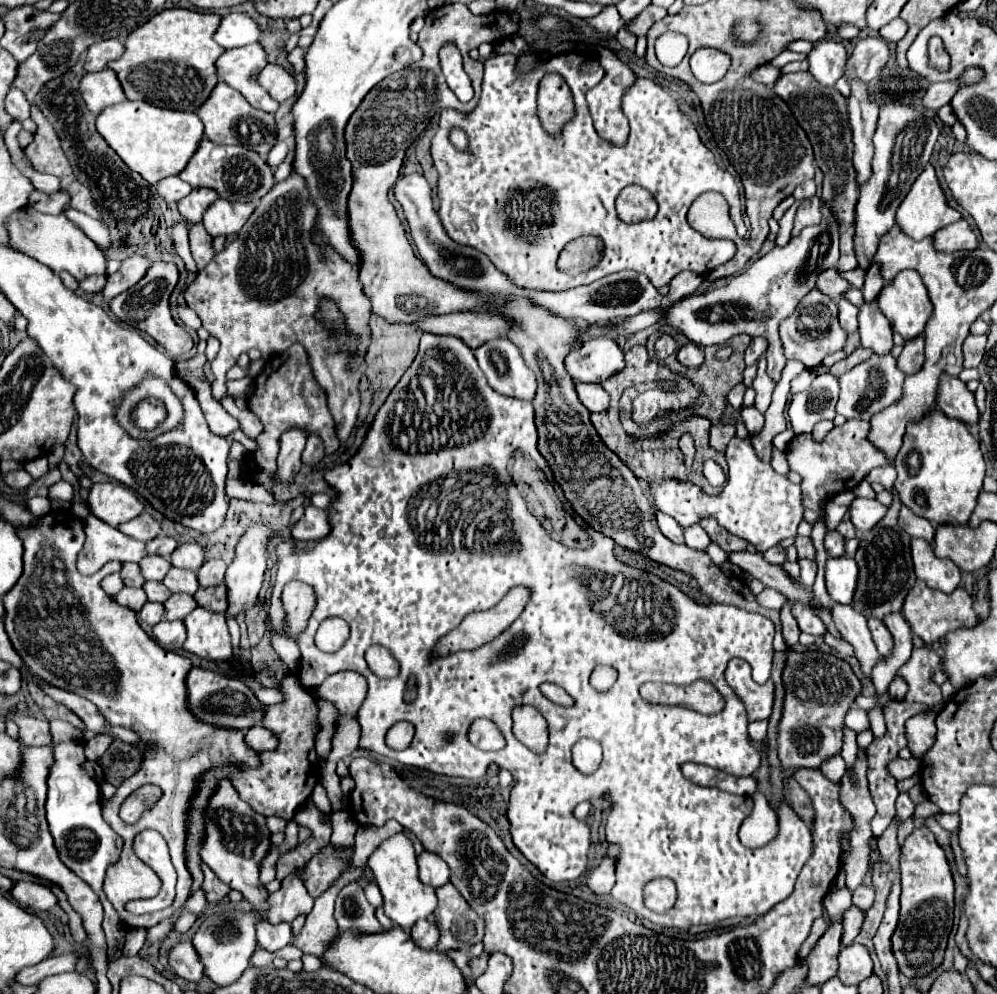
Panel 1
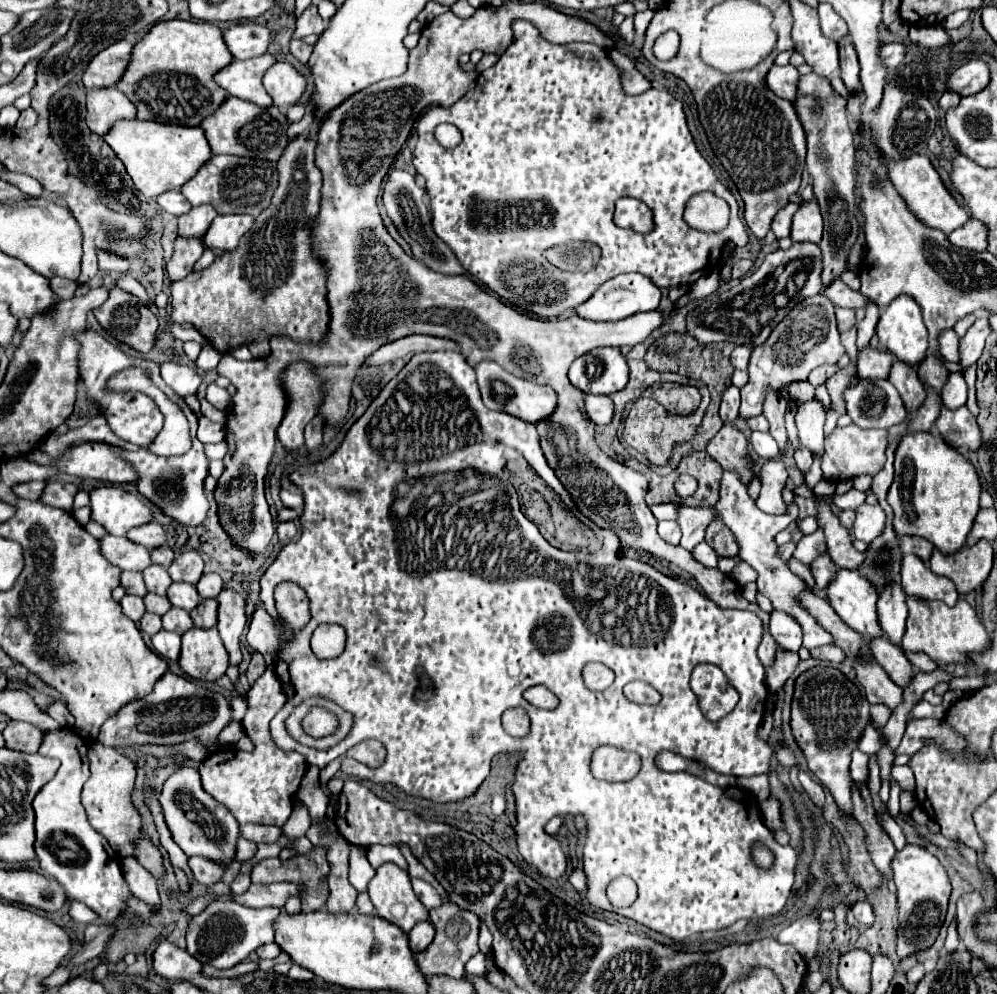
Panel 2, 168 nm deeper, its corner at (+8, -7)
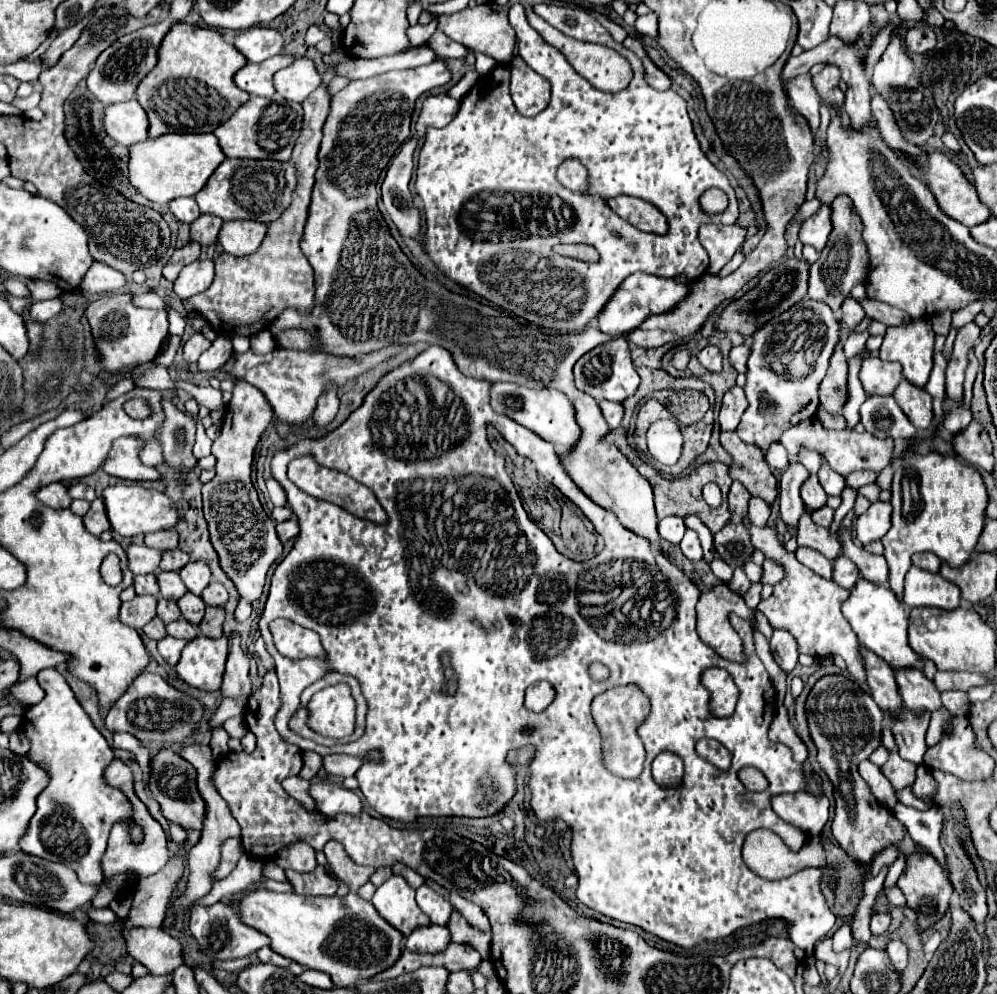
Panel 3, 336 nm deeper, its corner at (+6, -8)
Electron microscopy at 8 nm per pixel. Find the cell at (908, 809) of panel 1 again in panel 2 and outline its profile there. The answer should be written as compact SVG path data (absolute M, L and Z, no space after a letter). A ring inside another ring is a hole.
M902 792L900 794L900 812L902 814L910 814L912 808L916 808L916 798L914 798L914 792Z

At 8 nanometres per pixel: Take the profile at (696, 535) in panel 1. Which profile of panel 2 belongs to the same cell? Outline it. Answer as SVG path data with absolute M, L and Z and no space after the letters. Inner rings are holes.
M706 542L698 544L698 546L692 550L692 556L694 556L700 564L704 564L706 568L716 568L716 564L718 564L716 552L714 552Z

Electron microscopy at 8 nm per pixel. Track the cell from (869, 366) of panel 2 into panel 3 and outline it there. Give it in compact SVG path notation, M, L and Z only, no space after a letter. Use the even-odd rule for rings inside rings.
M868 357L862 361L860 381L868 395L892 395L902 381L902 369L898 363Z

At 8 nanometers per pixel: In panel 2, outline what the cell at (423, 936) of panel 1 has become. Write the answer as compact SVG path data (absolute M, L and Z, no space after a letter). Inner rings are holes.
M426 920L426 922L418 922L410 932L408 932L408 940L410 940L410 950L414 954L422 952L424 948L428 948L428 944L434 940L434 926Z

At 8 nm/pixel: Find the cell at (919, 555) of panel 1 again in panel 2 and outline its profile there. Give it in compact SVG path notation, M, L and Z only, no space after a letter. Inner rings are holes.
M908 554L902 560L902 588L906 594L922 600L942 600L948 606L954 606L958 600L954 582L930 572L930 568L914 554Z

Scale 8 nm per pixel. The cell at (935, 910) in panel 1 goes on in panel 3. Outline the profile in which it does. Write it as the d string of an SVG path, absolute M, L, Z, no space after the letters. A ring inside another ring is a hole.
M914 851L912 855L908 855L906 869L898 879L898 889L904 893L908 907L912 911L916 911L920 929L930 927L936 919L944 917L948 903L950 903L950 895L952 895L952 885L948 881L948 875L944 873L942 865L930 853L922 853L922 851Z

